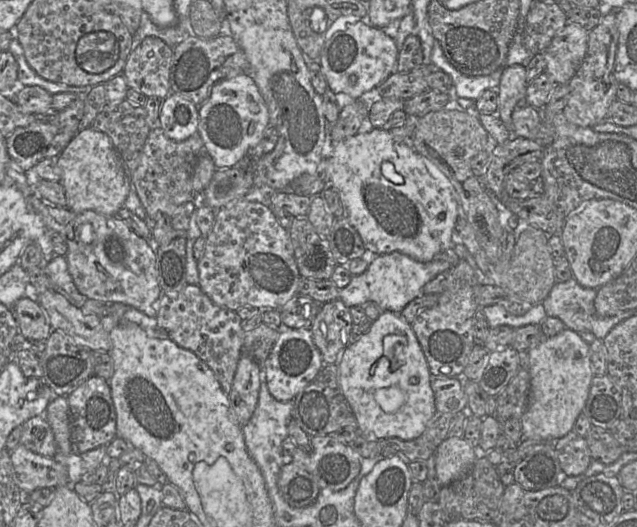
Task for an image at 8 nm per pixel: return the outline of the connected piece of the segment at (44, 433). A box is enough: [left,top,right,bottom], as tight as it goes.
[20,412,56,456]

